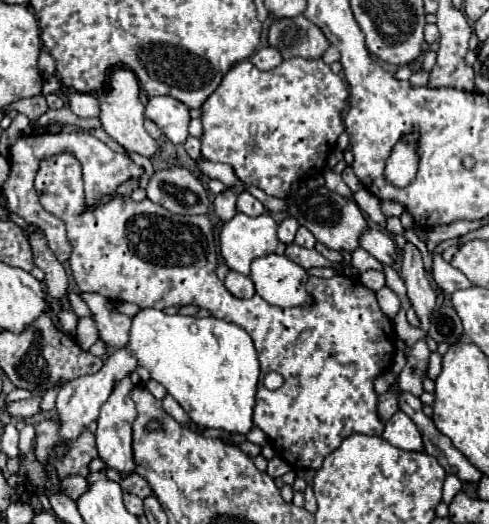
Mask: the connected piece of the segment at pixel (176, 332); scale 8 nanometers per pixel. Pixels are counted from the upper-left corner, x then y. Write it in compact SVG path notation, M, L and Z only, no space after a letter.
M142 308L132 318L128 348L136 356L138 364L144 366L150 372L150 376L156 382L160 382L174 400L180 402L180 406L198 426L220 428L232 434L246 434L254 426L252 410L258 384L258 356L252 338L244 328L214 316L206 318L180 316L180 314L168 316L156 308Z

